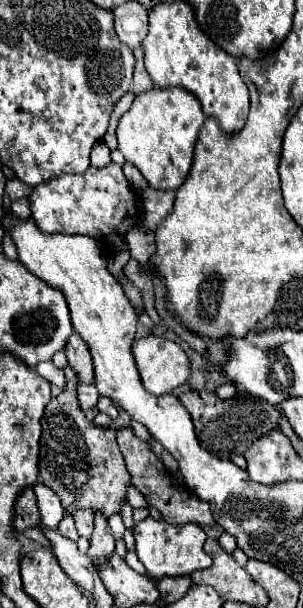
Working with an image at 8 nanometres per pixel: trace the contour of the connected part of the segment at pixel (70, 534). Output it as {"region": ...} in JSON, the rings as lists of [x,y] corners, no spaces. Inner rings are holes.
{"region":[[[65,514],[65,518],[59,522],[59,532],[61,532],[65,538],[73,540],[73,542],[79,540],[79,534],[77,534],[77,530],[75,530],[75,522],[73,522],[73,518],[71,518],[69,514]]]}

